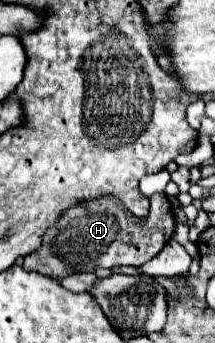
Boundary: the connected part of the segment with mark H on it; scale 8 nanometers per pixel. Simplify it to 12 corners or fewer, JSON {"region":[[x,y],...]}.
{"region":[[115,196],[65,210],[21,266],[55,280],[141,266],[173,232],[151,196],[135,218]]}

